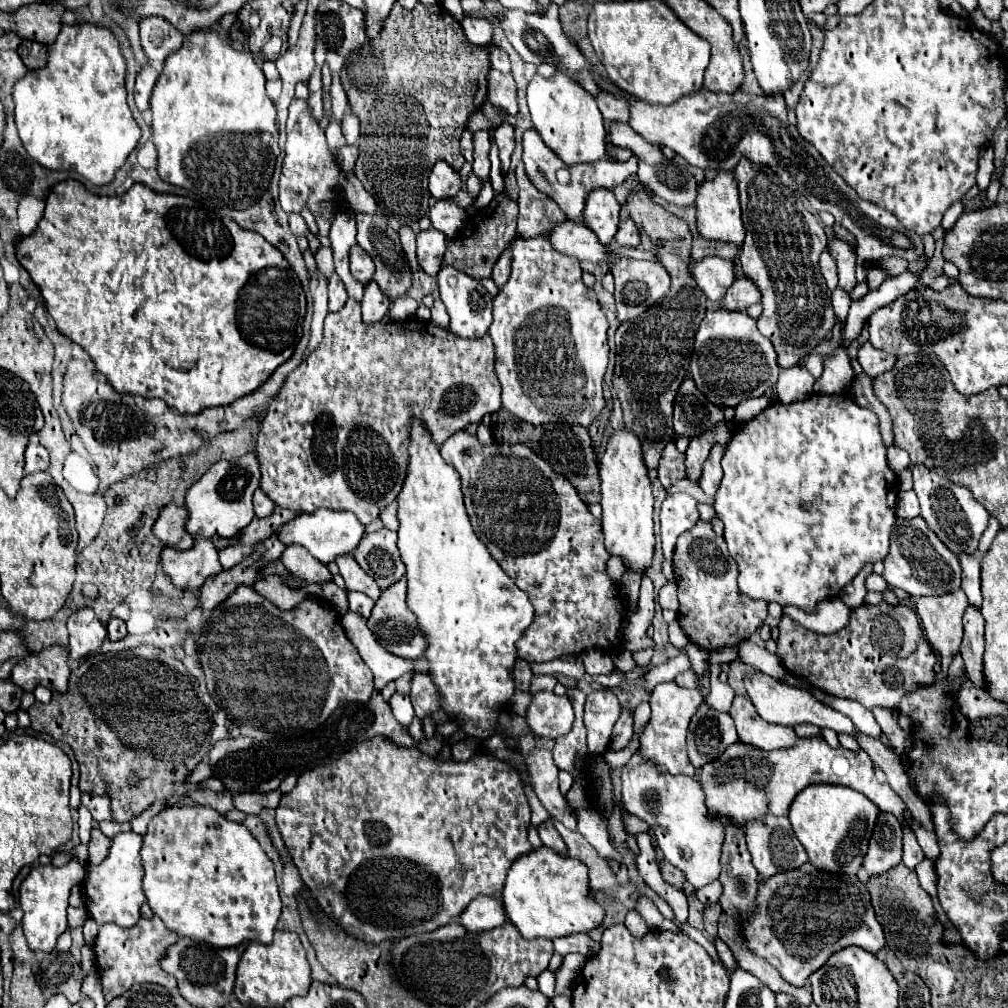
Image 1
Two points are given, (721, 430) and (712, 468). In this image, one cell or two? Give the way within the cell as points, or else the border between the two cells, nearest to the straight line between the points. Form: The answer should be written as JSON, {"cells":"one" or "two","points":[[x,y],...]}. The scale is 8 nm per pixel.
{"cells":"two","points":[[698,482],[700,475],[703,471],[705,460],[707,460],[711,448],[714,447],[716,443],[728,443]]}

